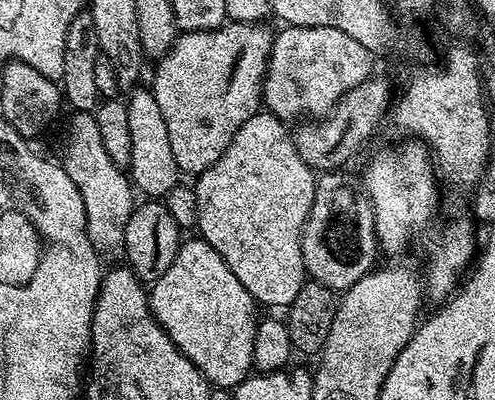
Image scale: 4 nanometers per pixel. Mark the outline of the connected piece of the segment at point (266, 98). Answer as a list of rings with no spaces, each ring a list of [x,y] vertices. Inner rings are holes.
[[[288,25],[274,34],[271,59],[263,79],[262,104],[284,123],[300,119],[323,119],[353,87],[372,76],[372,53],[357,39],[337,31],[337,27],[297,27]]]

